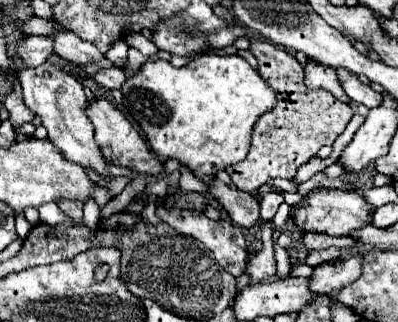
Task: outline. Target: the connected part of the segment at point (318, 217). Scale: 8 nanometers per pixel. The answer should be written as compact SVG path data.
M318 188L318 190L310 192L308 204L304 204L298 212L294 212L292 218L302 230L326 232L326 234L332 234L332 236L342 236L342 234L352 234L354 230L358 230L358 228L362 228L366 224L372 224L372 206L358 192Z

